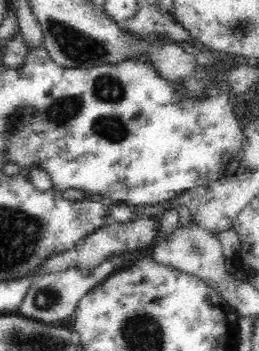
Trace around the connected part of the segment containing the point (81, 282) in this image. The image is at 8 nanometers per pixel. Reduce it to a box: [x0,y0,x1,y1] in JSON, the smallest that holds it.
[16,254,131,324]

